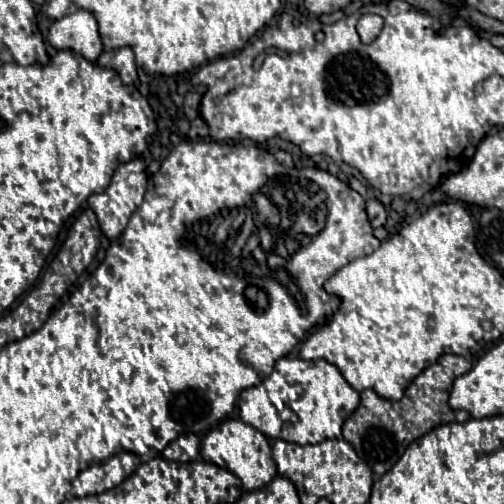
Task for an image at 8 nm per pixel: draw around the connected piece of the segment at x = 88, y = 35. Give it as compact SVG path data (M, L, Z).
M76 10L50 26L48 42L56 50L74 50L94 62L102 54L102 40L96 18L88 10Z

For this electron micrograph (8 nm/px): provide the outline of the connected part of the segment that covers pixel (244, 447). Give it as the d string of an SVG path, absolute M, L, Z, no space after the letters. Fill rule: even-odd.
M234 418L224 420L218 428L210 430L202 438L200 456L202 460L224 466L232 474L236 474L246 490L258 490L260 486L264 486L264 482L268 482L268 478L274 478L278 474L266 436L256 428L252 428L250 424L244 424L242 420L234 420Z

